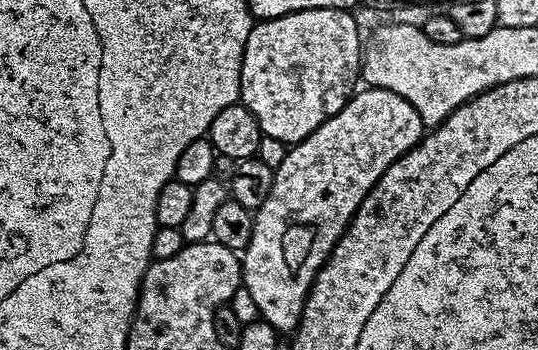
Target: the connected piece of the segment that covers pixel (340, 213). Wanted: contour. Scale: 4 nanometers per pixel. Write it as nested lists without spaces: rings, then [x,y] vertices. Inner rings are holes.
[[[369,86],[355,91],[346,105],[332,118],[328,118],[308,138],[304,138],[287,151],[284,162],[274,169],[272,191],[253,213],[251,240],[241,253],[242,282],[256,301],[259,317],[266,320],[280,334],[293,333],[298,327],[304,302],[314,284],[318,271],[330,256],[338,239],[350,226],[360,202],[376,186],[376,182],[408,150],[417,146],[424,135],[422,119],[400,94],[387,88]]]

